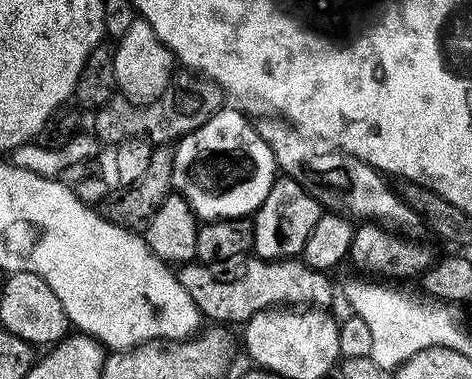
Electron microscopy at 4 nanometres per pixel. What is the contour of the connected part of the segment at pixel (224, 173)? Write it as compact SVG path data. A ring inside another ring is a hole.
M220 108L210 114L202 126L188 132L173 153L172 188L190 205L198 220L204 222L237 221L239 217L247 218L258 211L269 189L274 185L278 172L277 160L270 142L257 135L248 121L235 109Z

